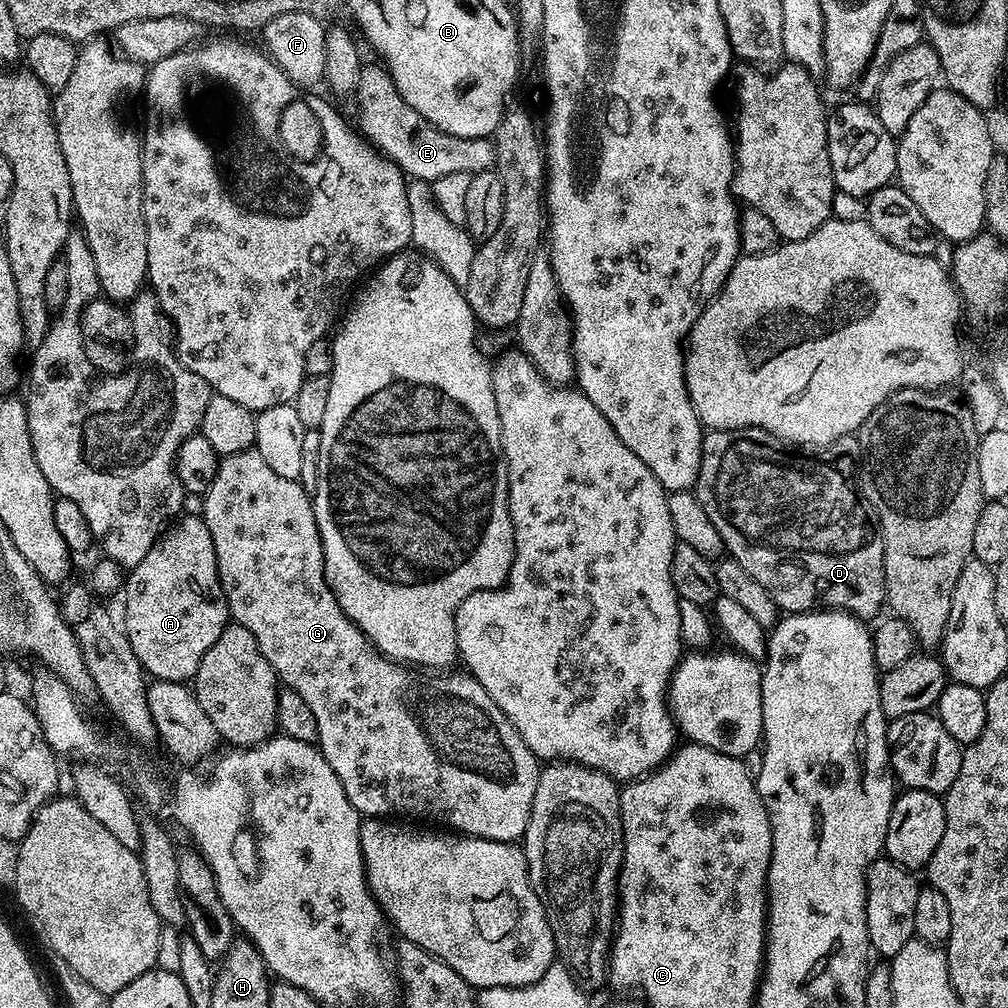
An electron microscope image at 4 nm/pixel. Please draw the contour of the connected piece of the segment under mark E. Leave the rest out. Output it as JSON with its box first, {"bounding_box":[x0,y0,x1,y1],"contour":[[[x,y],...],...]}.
{"bounding_box":[354,66,496,182],"contour":[[[377,66],[377,68],[361,67],[354,93],[355,100],[356,120],[360,123],[358,125],[359,131],[373,148],[383,152],[389,160],[396,163],[404,172],[405,177],[431,182],[451,172],[469,174],[486,172],[496,163],[496,146],[491,139],[467,140],[466,138],[458,138],[438,130],[430,122],[426,122],[426,118],[422,118],[422,114],[418,114],[418,110],[414,110],[414,106],[406,103],[402,94],[398,94],[392,76],[388,73],[388,69],[383,66]]]}

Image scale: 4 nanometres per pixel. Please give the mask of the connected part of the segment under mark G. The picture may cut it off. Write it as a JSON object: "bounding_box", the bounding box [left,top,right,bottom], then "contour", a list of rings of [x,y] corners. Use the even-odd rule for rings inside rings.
{"bounding_box":[202,450,541,844],"contour":[[[255,450],[239,452],[223,457],[214,474],[214,482],[210,482],[208,491],[203,493],[204,509],[202,515],[206,522],[206,530],[210,530],[210,538],[214,542],[214,554],[216,555],[216,569],[222,590],[226,594],[228,611],[231,619],[237,624],[246,626],[250,634],[254,634],[254,642],[258,642],[258,650],[270,662],[270,666],[276,671],[276,679],[285,688],[292,688],[302,699],[310,711],[314,713],[314,722],[318,722],[318,734],[320,739],[318,747],[320,753],[330,762],[330,770],[338,774],[338,782],[342,782],[342,790],[346,790],[346,798],[358,810],[364,818],[412,818],[417,816],[417,821],[432,822],[437,820],[437,825],[447,826],[457,833],[465,836],[477,836],[483,840],[497,840],[511,844],[519,841],[524,835],[526,826],[530,822],[530,810],[534,806],[534,790],[538,790],[538,778],[541,765],[536,756],[522,742],[518,730],[498,710],[494,698],[482,690],[482,686],[473,678],[467,670],[449,671],[440,674],[437,680],[423,680],[415,671],[409,670],[399,662],[393,662],[387,656],[382,655],[377,648],[362,634],[362,630],[342,610],[330,590],[330,586],[324,580],[324,551],[318,534],[318,522],[314,518],[312,509],[312,497],[309,489],[300,480],[287,480],[279,474],[274,474],[270,466]]]}

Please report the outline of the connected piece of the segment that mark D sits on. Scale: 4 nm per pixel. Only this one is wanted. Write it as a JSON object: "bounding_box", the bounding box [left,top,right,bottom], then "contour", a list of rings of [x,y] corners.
{"bounding_box":[694,428,886,618],"contour":[[[739,428],[738,430],[726,430],[717,432],[708,430],[704,433],[702,442],[702,458],[700,469],[696,479],[694,495],[696,501],[706,510],[710,522],[714,522],[714,530],[718,530],[720,543],[726,549],[727,555],[754,578],[754,582],[760,583],[766,594],[774,598],[774,602],[781,610],[788,614],[798,612],[811,612],[813,610],[839,610],[850,612],[853,616],[869,618],[868,616],[879,617],[880,607],[883,609],[886,604],[884,595],[884,543],[880,533],[880,522],[876,519],[876,513],[872,511],[864,493],[859,491],[854,483],[854,477],[858,472],[858,440],[855,435],[843,436],[842,439],[813,450],[808,446],[797,446],[787,442],[774,442],[766,430],[761,428]]]}

